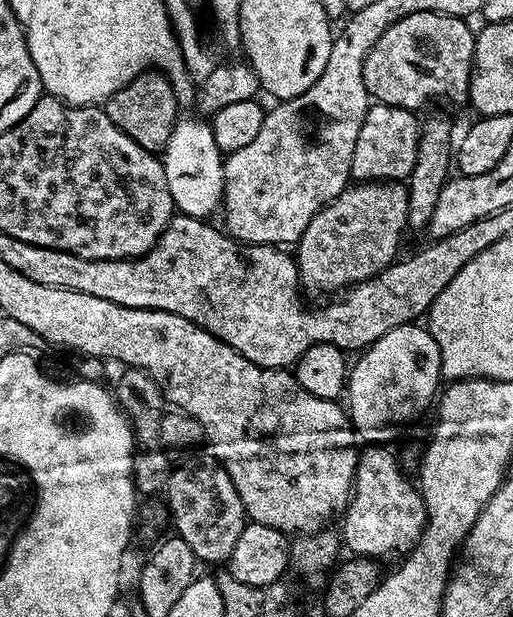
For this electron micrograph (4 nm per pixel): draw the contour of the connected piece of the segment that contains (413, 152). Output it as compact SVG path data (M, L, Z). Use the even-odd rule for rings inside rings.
M369 103L366 118L362 118L362 130L358 130L358 142L354 142L354 158L350 158L351 179L356 182L407 181L414 170L422 127L416 116L410 108Z

